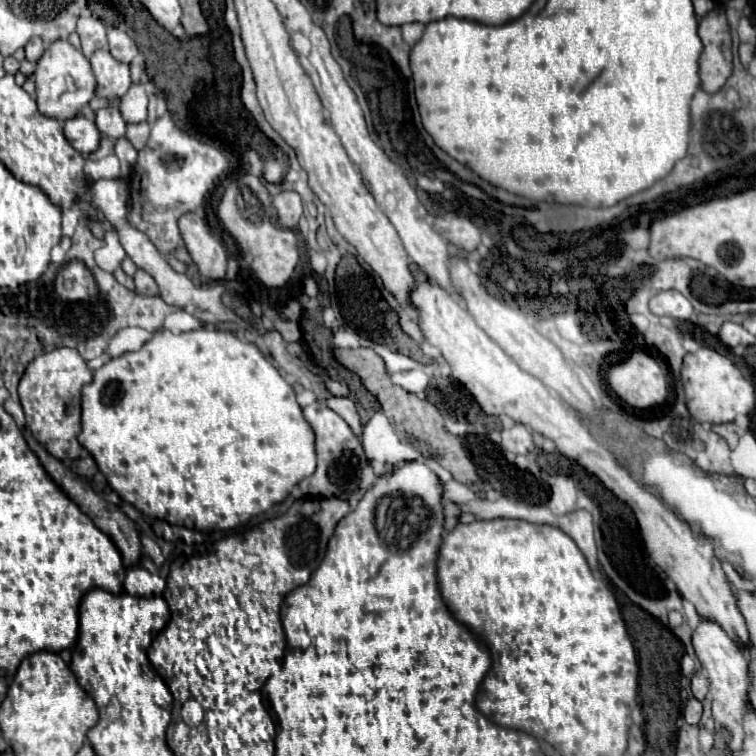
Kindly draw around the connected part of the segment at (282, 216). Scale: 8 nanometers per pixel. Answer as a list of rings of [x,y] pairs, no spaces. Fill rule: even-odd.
[[[281,191],[273,197],[273,205],[277,209],[277,215],[279,215],[279,223],[283,227],[289,227],[289,229],[295,229],[297,223],[299,223],[299,217],[303,213],[301,209],[301,197],[299,193],[295,191]]]

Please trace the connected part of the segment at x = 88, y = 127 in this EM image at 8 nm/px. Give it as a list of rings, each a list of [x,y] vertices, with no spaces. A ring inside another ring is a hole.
[[[79,115],[79,117],[73,117],[73,119],[65,121],[65,123],[63,123],[63,129],[65,129],[67,141],[69,141],[77,151],[81,151],[83,155],[89,155],[89,153],[97,151],[99,141],[101,141],[101,133],[97,131],[95,121],[85,119],[85,117]]]

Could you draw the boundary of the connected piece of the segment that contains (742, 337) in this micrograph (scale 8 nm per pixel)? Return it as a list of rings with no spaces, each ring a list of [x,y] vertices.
[[[727,321],[721,325],[721,331],[719,331],[719,339],[727,345],[727,347],[737,347],[737,345],[753,345],[755,339],[749,331],[745,331],[743,325],[739,323],[733,323],[733,321]]]

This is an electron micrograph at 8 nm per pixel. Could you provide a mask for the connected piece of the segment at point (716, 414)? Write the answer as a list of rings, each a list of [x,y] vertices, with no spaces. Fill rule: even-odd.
[[[701,347],[697,353],[689,353],[683,359],[681,381],[685,387],[687,409],[691,417],[699,423],[729,423],[737,415],[747,415],[755,407],[755,389],[733,361],[715,349]]]

